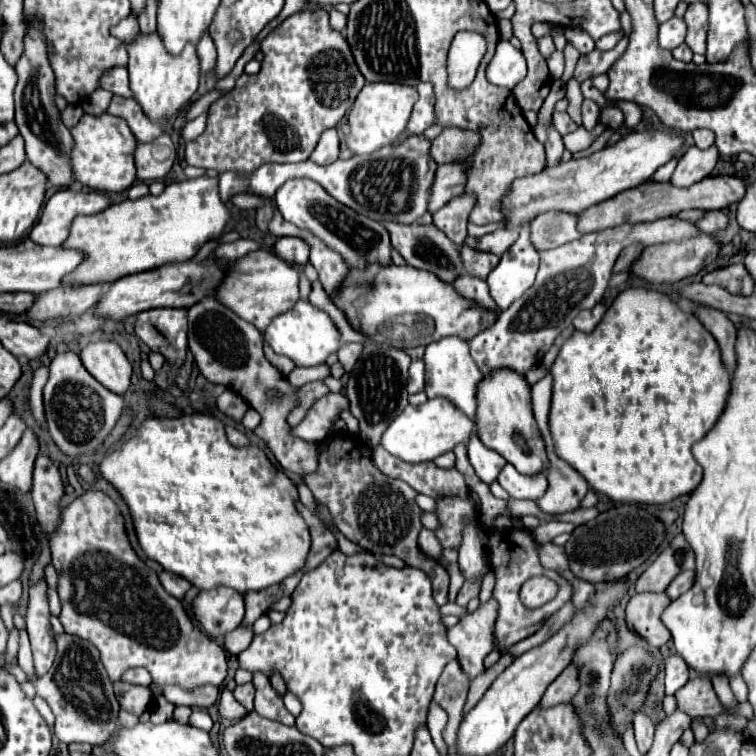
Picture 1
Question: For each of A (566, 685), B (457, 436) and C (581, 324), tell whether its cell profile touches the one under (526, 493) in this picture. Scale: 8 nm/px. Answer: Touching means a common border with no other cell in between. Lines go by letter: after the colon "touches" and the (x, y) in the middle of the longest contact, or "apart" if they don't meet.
A: apart
B: apart
C: apart

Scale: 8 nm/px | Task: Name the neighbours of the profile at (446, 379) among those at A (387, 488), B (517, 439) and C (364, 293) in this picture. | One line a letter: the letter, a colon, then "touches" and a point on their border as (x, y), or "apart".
A: apart
B: touches (477, 400)
C: touches (447, 337)

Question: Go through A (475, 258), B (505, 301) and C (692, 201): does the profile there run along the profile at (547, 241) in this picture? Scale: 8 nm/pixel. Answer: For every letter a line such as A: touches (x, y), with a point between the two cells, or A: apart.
A: apart
B: touches (531, 239)
C: touches (578, 224)

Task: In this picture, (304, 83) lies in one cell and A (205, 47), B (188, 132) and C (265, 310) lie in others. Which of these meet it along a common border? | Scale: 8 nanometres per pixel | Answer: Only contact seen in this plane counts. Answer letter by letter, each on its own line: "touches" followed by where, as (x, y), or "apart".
A: apart
B: touches (202, 132)
C: apart

